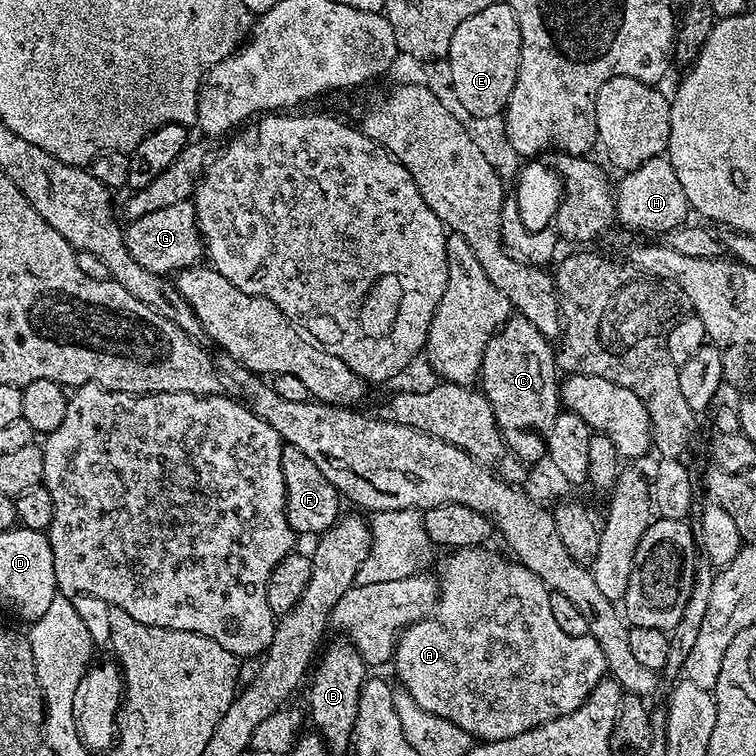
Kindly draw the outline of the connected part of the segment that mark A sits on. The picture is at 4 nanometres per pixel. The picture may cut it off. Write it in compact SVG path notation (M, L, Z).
M488 546L457 548L445 555L448 557L441 562L440 572L438 571L440 595L432 615L416 624L409 624L400 633L394 653L396 676L400 679L398 680L399 687L408 691L410 698L414 698L414 702L418 706L422 706L422 710L426 710L430 714L438 714L438 718L446 718L446 722L454 722L462 731L467 732L469 737L480 742L514 738L514 734L522 734L526 730L536 728L539 724L545 724L547 720L553 720L578 710L580 703L592 693L596 683L605 679L606 673L609 671L606 658L602 654L602 646L598 646L596 639L590 635L585 640L579 640L577 636L568 640L570 634L556 636L556 644L552 644L552 660L556 660L556 664L540 664L540 660L536 660L536 644L524 644L524 632L520 632L520 644L500 644L500 640L504 640L504 636L500 636L500 632L504 632L504 624L508 624L508 620L500 620L500 616L496 616L496 604L492 604L492 596L508 596L508 600L516 600L516 604L508 604L508 616L512 616L512 612L516 612L516 616L528 616L528 608L532 608L532 612L536 612L536 592L532 592L532 600L528 600L528 580L524 580L524 569L527 567L524 564L512 558L503 560L498 553L491 552L490 549L491 547Z

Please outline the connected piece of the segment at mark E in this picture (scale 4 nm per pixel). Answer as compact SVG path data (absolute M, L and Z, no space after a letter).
M497 2L466 18L450 37L446 63L457 102L480 120L487 116L499 117L508 107L520 65L520 27L512 7L506 2Z

